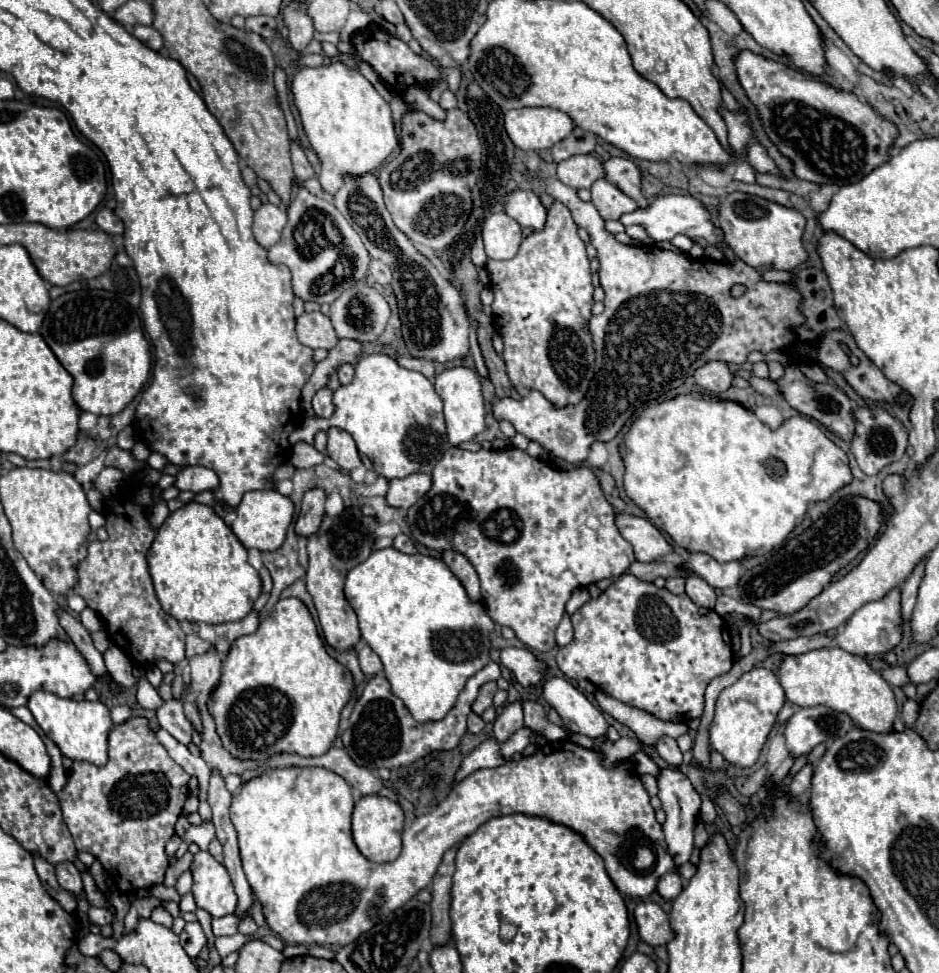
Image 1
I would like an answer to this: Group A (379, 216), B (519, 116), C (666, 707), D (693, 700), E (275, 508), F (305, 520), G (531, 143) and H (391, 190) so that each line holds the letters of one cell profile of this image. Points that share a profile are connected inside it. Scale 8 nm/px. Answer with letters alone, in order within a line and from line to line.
A
B G
C D
E
F
H

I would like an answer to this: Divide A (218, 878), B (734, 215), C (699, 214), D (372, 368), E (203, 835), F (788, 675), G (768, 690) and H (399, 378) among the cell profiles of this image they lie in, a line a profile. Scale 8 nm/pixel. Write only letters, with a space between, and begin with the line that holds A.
A
B
C
D H
E
F
G

